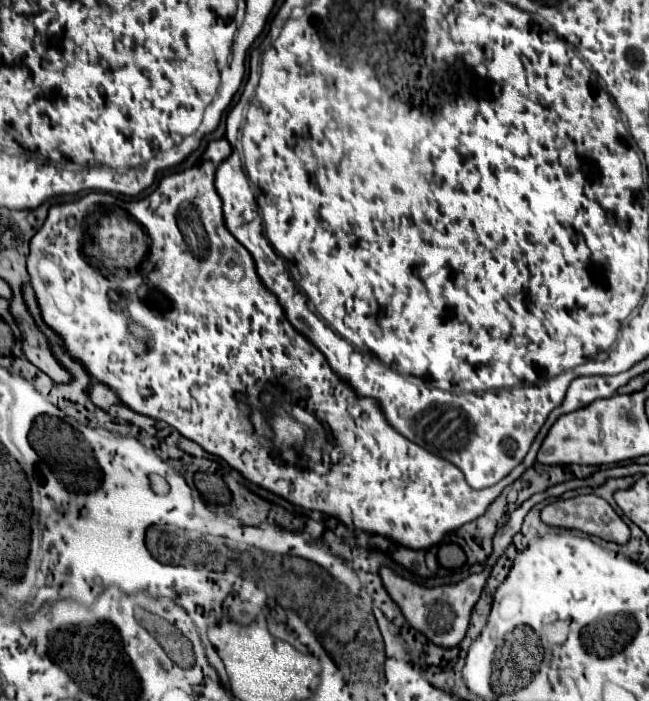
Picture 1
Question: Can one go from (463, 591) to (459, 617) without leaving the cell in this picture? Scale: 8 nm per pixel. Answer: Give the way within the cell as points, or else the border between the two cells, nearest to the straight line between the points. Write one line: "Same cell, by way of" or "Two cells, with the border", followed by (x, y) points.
Same cell, by way of (458, 604)

